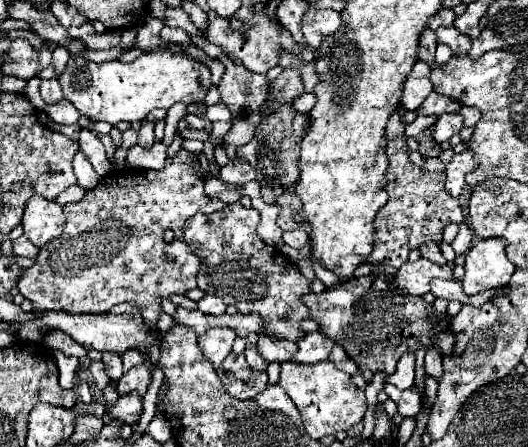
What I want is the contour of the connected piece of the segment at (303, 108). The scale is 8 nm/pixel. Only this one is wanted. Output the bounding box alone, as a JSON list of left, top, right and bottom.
[293,93,315,113]

